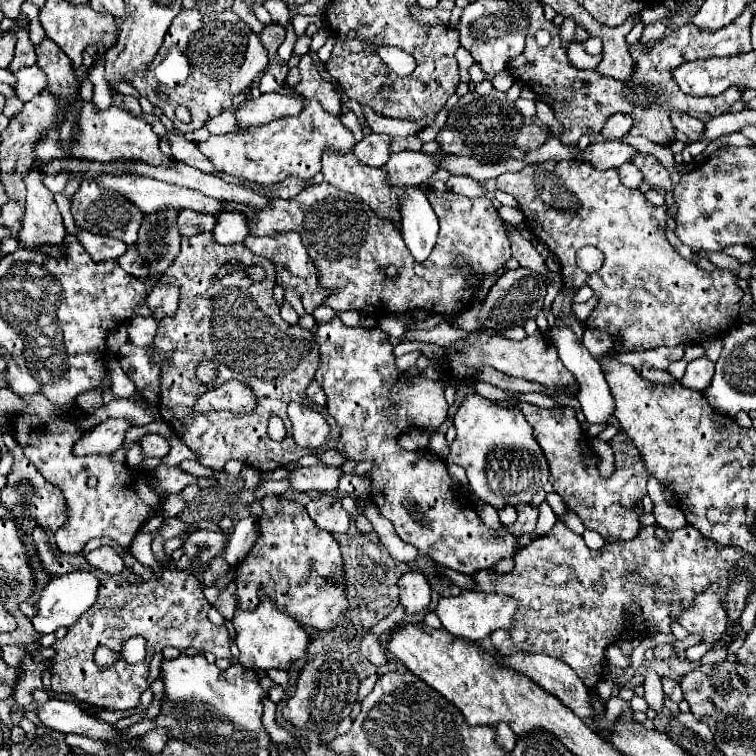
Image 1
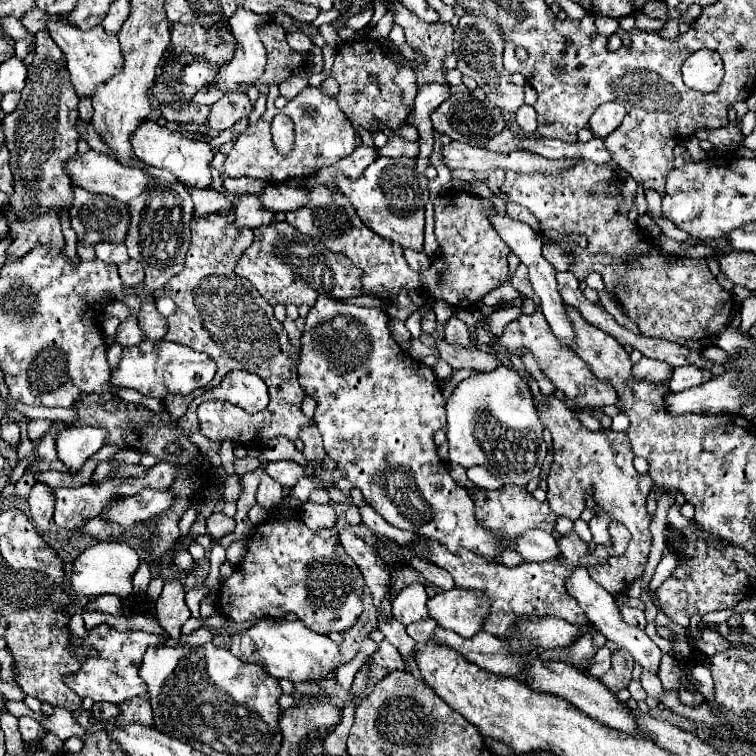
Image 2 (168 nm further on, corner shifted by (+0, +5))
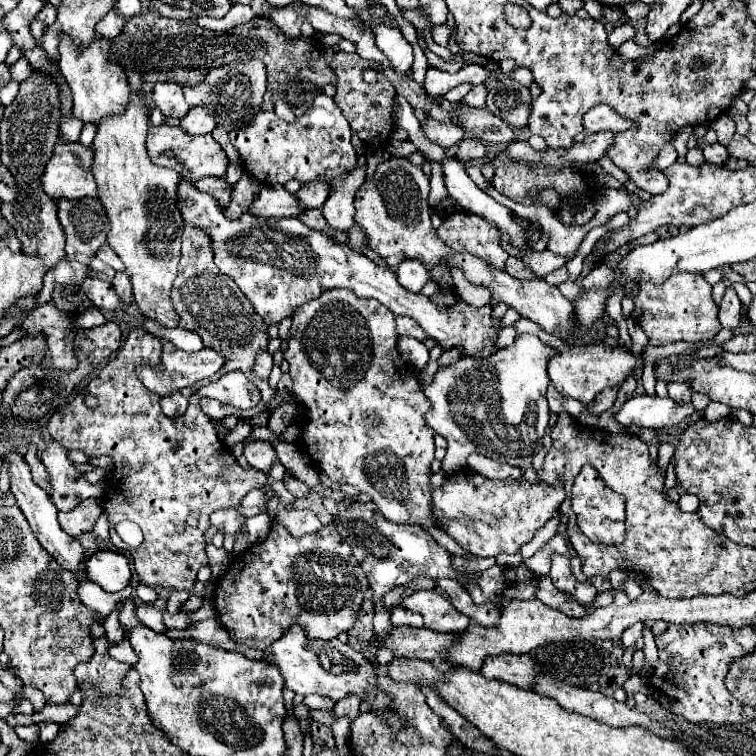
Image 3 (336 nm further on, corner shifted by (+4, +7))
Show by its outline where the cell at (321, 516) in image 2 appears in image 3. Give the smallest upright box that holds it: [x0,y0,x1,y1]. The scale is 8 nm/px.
[276,508,322,536]

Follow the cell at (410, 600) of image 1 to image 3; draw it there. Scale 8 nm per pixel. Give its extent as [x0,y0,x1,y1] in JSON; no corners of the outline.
[392,606,424,628]

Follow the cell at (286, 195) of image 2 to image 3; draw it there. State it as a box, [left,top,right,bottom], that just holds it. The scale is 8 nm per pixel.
[296,180,328,208]

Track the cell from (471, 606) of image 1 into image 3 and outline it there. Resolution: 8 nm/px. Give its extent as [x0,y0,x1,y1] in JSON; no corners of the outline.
[402,590,470,632]

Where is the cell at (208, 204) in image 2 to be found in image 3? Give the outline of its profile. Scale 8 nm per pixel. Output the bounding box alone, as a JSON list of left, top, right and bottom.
[194,178,230,208]

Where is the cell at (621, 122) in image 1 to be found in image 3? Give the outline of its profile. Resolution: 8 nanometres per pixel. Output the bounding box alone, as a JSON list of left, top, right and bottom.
[584,104,636,134]

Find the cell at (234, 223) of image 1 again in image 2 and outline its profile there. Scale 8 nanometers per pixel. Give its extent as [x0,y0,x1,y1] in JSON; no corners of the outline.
[226,194,274,228]

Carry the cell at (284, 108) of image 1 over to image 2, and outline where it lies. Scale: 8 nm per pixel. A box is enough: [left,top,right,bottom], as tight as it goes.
[206,92,252,132]

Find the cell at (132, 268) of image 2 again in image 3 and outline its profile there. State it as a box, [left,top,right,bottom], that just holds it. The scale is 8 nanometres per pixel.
[112,272,132,306]

